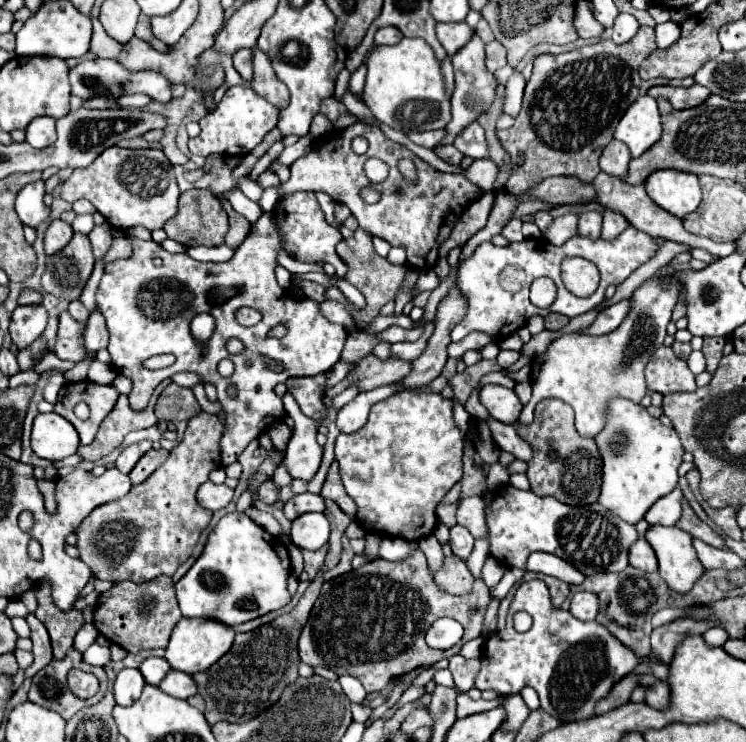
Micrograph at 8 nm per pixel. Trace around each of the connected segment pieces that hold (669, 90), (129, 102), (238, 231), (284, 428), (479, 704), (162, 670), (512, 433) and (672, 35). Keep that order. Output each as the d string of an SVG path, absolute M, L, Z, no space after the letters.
M662 85L662 87L652 87L648 89L648 95L652 97L666 97L674 109L682 111L682 109L690 109L690 107L698 107L702 105L708 97L710 97L710 89L702 87L702 85L692 85L688 89L682 89L682 87L668 87L668 85Z
M136 93L132 95L125 95L125 99L118 98L116 102L121 107L144 107L151 102L152 98L148 97L148 95L144 95L142 93Z
M222 199L222 207L224 207L224 211L230 217L230 231L226 233L226 247L236 249L244 241L246 233L250 231L250 223L246 221L246 217L242 217L240 213L236 213L232 209L232 205L228 203L228 199Z
M278 421L268 429L268 435L270 435L274 447L278 447L278 451L282 451L282 455L284 455L286 453L286 445L290 441L290 427L284 421Z
M466 693L458 695L458 705L456 705L456 717L458 719L464 719L468 715L474 715L474 713L482 713L482 711L490 711L494 707L498 707L498 701L484 701L484 699L478 699L478 701L472 701Z
M148 657L142 665L140 671L146 679L146 683L150 685L160 685L160 681L168 675L170 671L170 663L164 657Z
M488 419L488 427L490 427L490 431L492 431L492 437L494 437L494 441L498 443L498 447L502 449L502 451L508 451L508 453L512 453L516 459L520 459L520 461L532 461L532 457L534 457L534 451L532 451L532 447L518 435L518 431L516 431L516 427L514 425L506 425L506 423L500 423L500 421L496 421L496 419Z
M662 23L662 25L656 25L656 43L658 47L670 47L674 43L674 39L678 39L678 31L680 31L680 25L678 23Z

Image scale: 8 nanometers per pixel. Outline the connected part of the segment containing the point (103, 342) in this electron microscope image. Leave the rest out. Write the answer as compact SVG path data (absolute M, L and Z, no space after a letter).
M98 307L92 311L88 323L86 323L86 333L84 333L84 341L86 341L86 349L90 353L96 353L98 349L104 349L108 345L108 329L106 329L106 321L102 317L102 313L98 311Z

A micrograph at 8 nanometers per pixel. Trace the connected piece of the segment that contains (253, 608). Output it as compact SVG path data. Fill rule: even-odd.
M228 513L220 523L210 531L206 547L188 573L176 583L176 597L184 617L204 617L214 619L224 625L240 625L244 621L256 619L268 611L276 611L290 603L290 593L286 589L286 579L290 575L290 557L288 549L280 537L270 535L260 525L256 525L246 513Z

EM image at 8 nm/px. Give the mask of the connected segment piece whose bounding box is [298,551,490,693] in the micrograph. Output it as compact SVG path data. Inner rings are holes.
M414 551L414 555L398 563L374 559L322 585L300 633L298 653L310 667L322 665L336 675L352 675L362 681L368 693L376 693L394 677L458 655L466 641L480 637L488 603L490 593L480 579L474 581L472 593L466 597L442 593L428 573L422 551ZM438 617L452 617L464 627L464 637L448 651L430 649L424 643L424 631Z

